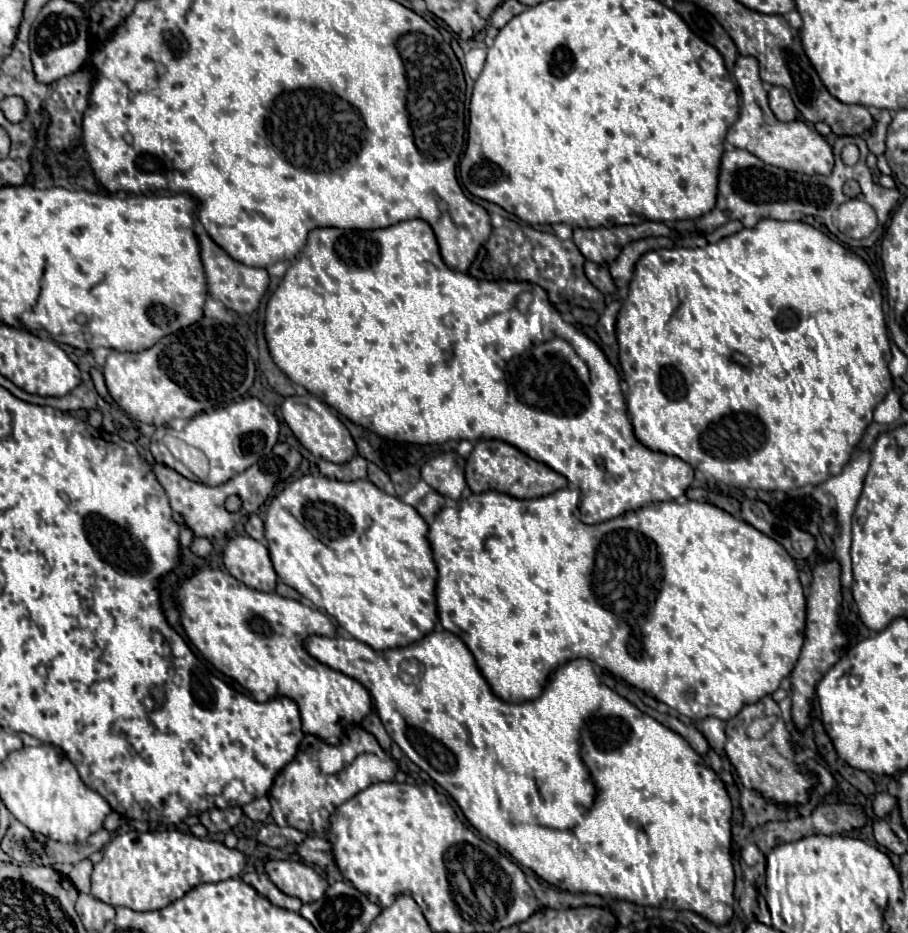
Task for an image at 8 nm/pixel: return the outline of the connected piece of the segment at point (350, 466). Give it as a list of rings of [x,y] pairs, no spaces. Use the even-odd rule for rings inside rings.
[[[356,454],[346,464],[334,464],[334,462],[328,462],[328,460],[320,460],[318,468],[324,476],[336,478],[336,480],[346,480],[348,482],[348,480],[366,478],[366,458],[362,458],[360,454]]]

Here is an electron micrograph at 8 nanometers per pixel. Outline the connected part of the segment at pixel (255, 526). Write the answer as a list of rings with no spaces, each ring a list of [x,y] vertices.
[[[250,514],[250,516],[248,516],[248,520],[246,520],[246,524],[244,524],[244,530],[246,530],[254,540],[258,540],[258,542],[264,540],[264,524],[262,524],[262,520],[260,520],[258,514]]]

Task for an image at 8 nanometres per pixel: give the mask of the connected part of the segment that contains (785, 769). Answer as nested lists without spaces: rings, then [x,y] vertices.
[[[776,716],[772,728],[758,740],[746,734],[746,726],[742,718],[734,718],[726,726],[726,746],[724,746],[730,762],[734,764],[744,786],[758,790],[766,798],[774,802],[804,802],[810,788],[814,786],[812,774],[802,774],[794,762],[794,748],[788,742],[788,730],[782,716]]]

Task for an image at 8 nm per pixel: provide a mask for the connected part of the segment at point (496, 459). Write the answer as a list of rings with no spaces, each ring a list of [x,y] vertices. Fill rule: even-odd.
[[[478,440],[472,454],[466,460],[466,482],[472,492],[486,492],[486,490],[496,490],[504,492],[508,496],[516,496],[520,500],[528,498],[540,498],[546,494],[552,494],[560,488],[568,486],[568,480],[548,468],[542,462],[536,462],[522,454],[518,448],[502,442],[502,440]]]

